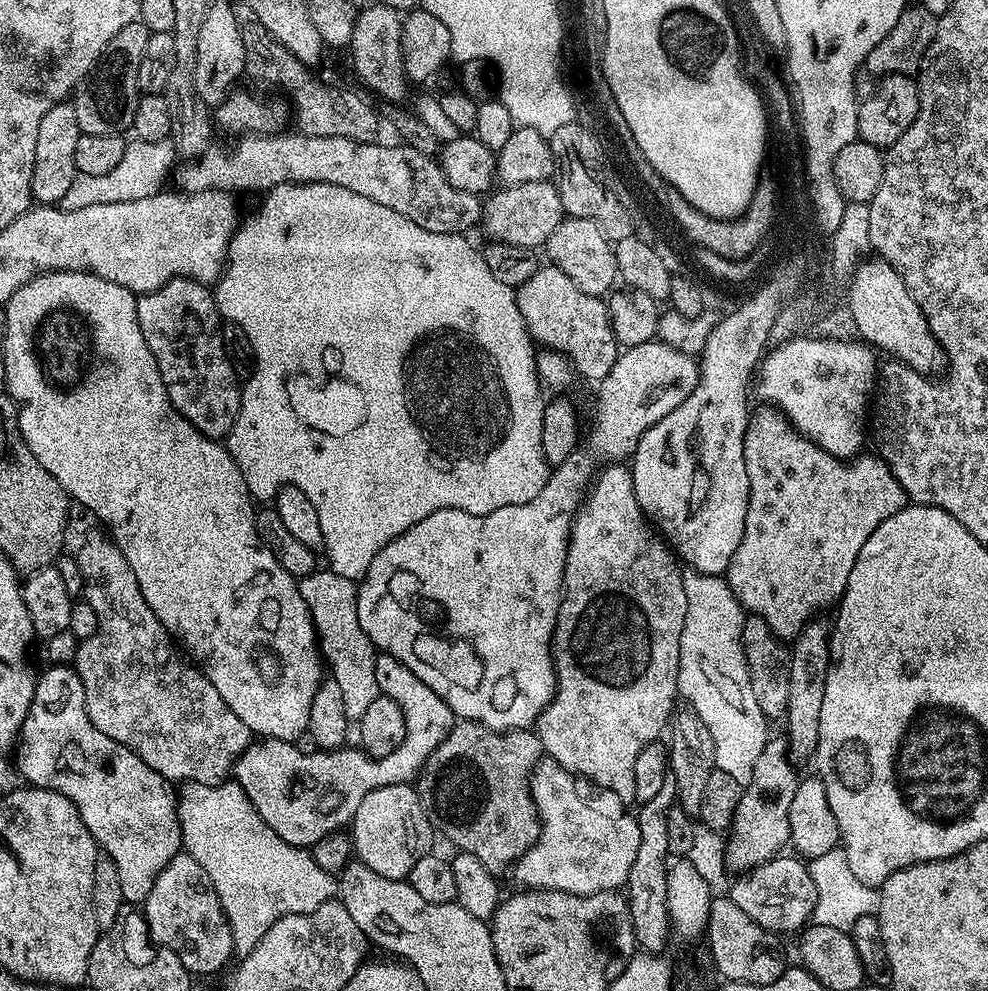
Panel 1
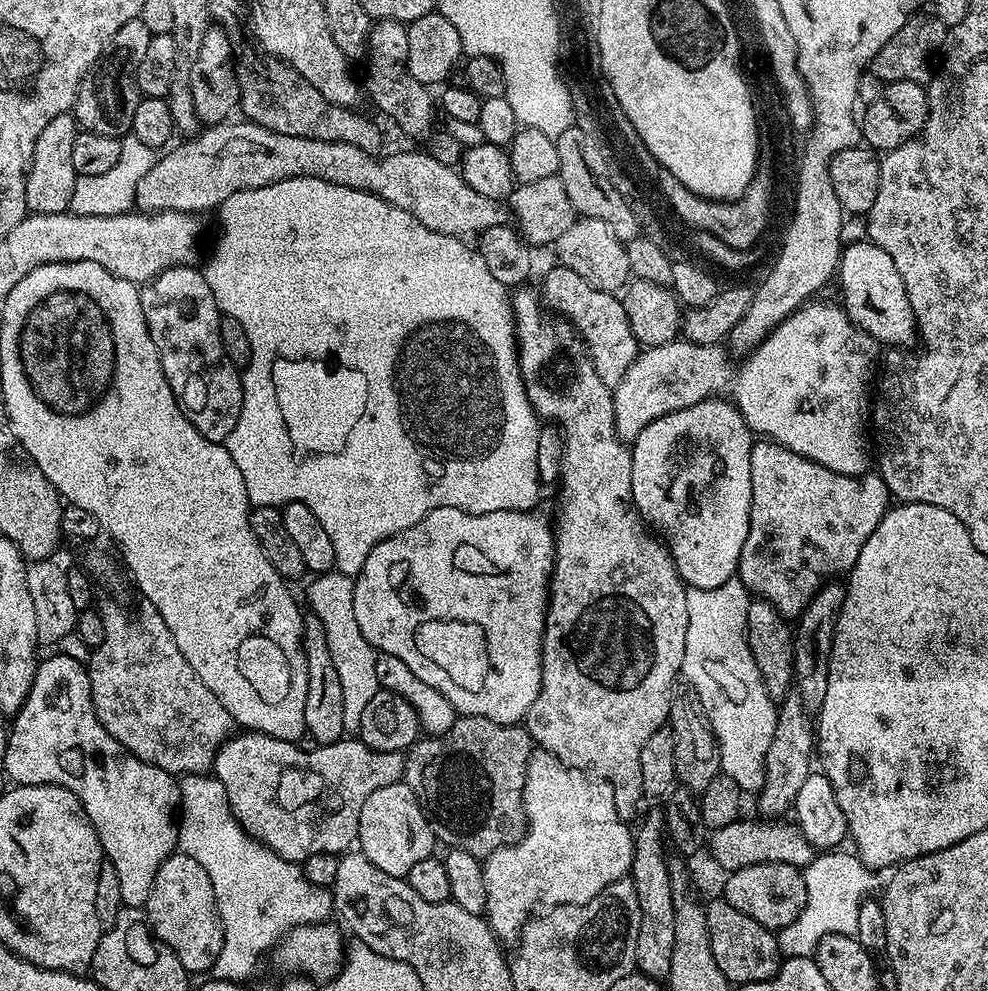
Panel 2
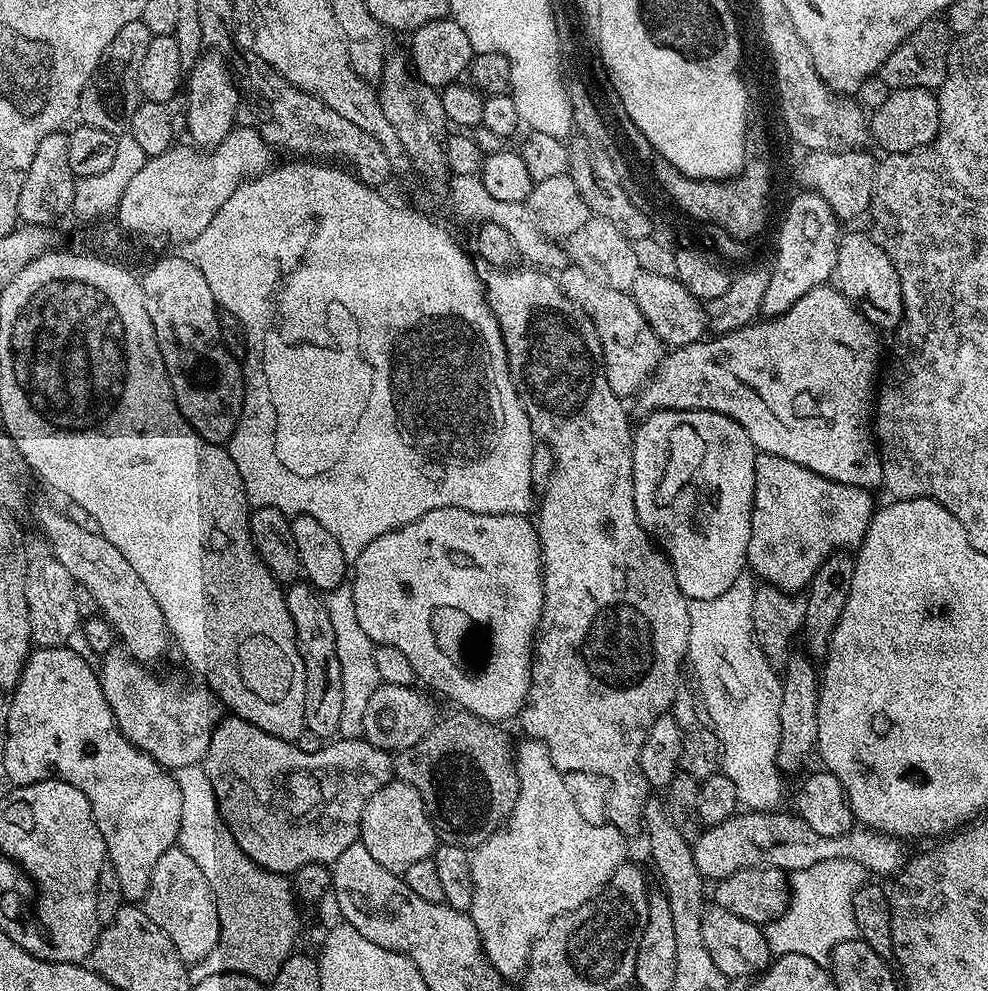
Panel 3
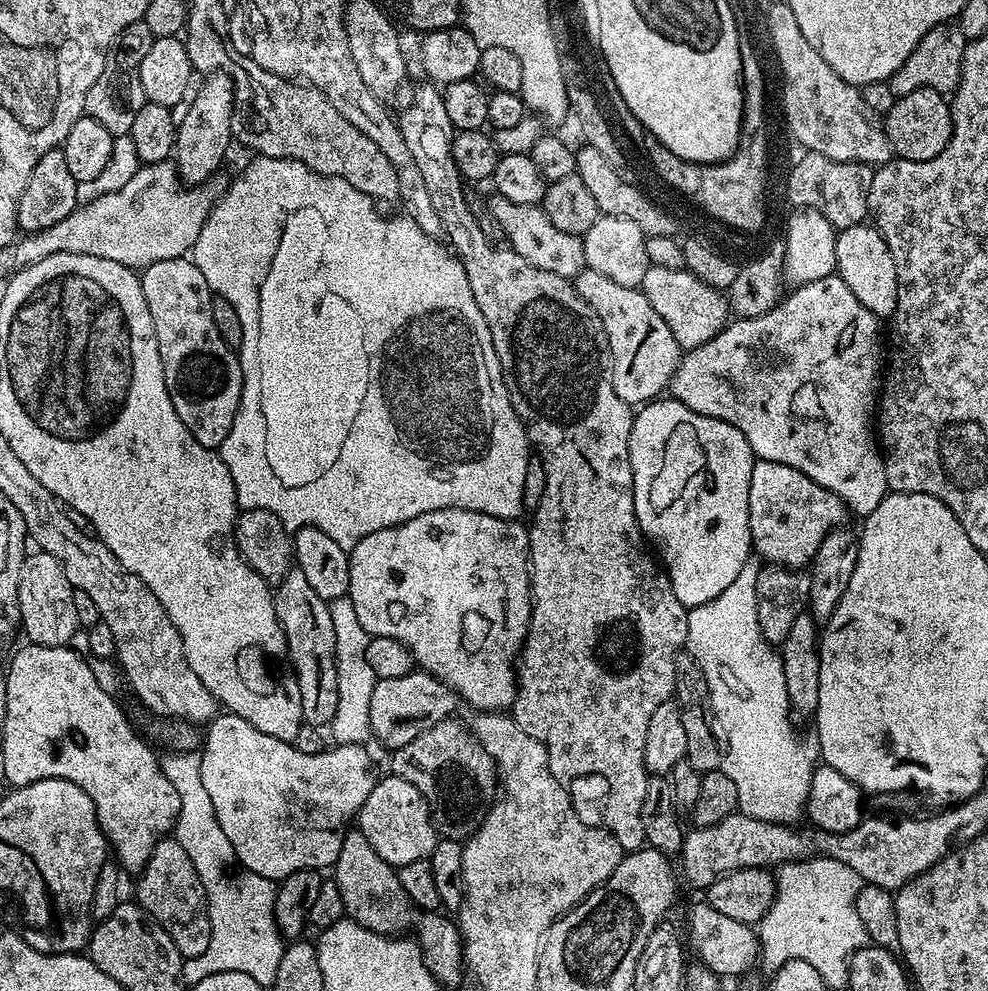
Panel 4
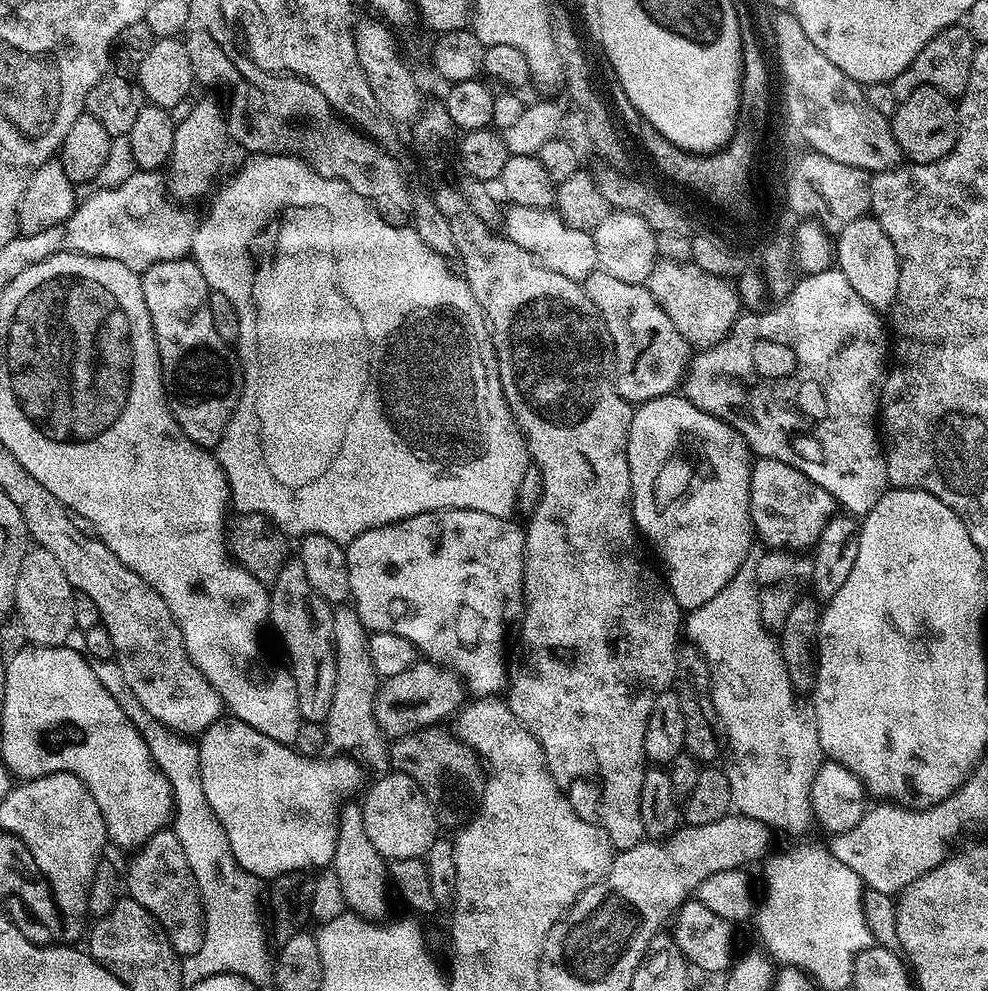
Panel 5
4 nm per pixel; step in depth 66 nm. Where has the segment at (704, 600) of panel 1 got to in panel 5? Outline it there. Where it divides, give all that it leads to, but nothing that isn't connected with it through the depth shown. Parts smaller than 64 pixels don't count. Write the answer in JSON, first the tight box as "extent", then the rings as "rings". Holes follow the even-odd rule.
{"extent":[686,554,826,832],"rings":[[[749,554],[744,559],[734,578],[730,578],[730,582],[726,582],[726,586],[722,586],[722,590],[718,590],[718,594],[706,602],[706,606],[698,606],[687,613],[686,636],[708,659],[712,677],[710,704],[722,732],[724,727],[727,751],[728,748],[732,751],[732,761],[726,764],[726,771],[733,809],[739,815],[749,816],[751,820],[757,820],[772,830],[781,828],[784,832],[804,832],[808,827],[813,827],[812,787],[826,757],[820,749],[815,723],[806,712],[804,717],[796,701],[798,692],[792,687],[777,637],[764,623],[764,612],[758,602],[756,587],[755,555]]]}

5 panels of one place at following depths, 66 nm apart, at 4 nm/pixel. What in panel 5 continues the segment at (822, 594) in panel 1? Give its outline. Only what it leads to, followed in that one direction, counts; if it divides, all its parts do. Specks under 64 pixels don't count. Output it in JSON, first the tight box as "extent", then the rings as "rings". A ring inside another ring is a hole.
{"extent":[750,458,838,550],"rings":[[[760,458],[753,463],[750,478],[750,514],[755,535],[765,540],[767,547],[772,550],[808,550],[815,545],[822,534],[826,522],[837,511],[838,505],[831,494],[822,490],[802,470],[794,470],[794,466],[786,466],[786,462],[778,462],[774,458]]]}

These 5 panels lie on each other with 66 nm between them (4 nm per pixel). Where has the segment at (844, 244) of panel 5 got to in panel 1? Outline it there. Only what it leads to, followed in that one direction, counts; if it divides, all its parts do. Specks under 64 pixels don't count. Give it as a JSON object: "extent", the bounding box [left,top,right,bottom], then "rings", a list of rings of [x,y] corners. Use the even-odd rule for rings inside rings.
{"extent":[847,258,946,374],"rings":[[[872,258],[869,264],[860,262],[851,277],[847,296],[847,311],[852,311],[850,320],[856,324],[861,341],[867,342],[881,353],[893,352],[897,361],[908,364],[914,372],[936,374],[945,367],[946,353],[937,342],[924,317],[924,311],[904,284],[903,276],[894,275],[892,265],[880,258]],[[892,279],[891,296],[884,283]]]}

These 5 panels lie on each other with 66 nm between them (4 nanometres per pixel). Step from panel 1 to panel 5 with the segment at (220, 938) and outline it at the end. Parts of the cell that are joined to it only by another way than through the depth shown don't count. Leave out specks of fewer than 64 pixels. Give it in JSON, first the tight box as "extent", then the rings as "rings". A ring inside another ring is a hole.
{"extent":[126,830,204,956],"rings":[[[175,830],[154,834],[154,838],[135,849],[133,856],[136,857],[129,862],[128,872],[126,868],[127,895],[155,918],[177,956],[198,954],[204,937],[204,903],[200,901],[198,882],[190,862],[186,862],[186,850],[182,850],[178,834]]]}

